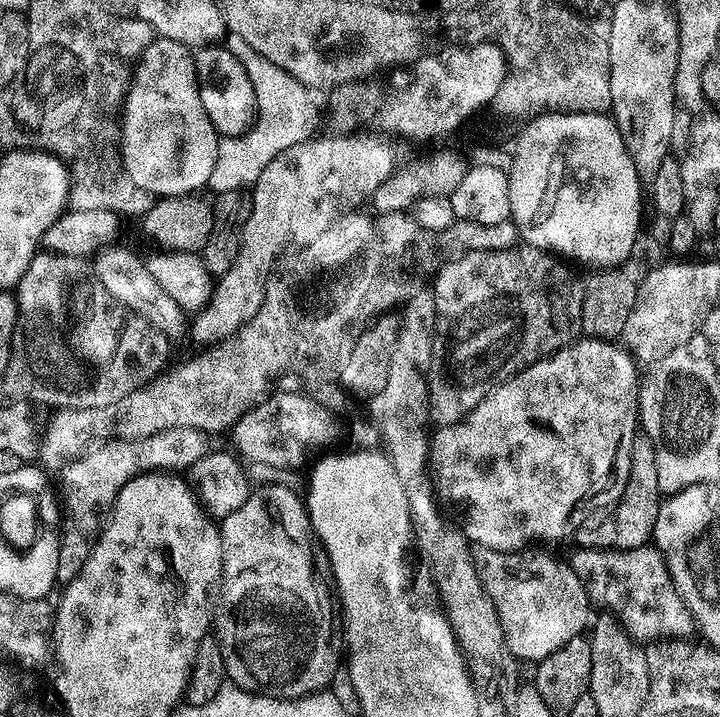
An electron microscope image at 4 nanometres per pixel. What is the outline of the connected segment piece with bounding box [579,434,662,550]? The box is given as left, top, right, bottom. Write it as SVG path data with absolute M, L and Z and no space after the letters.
M637 434L634 438L626 472L628 472L628 481L624 484L624 493L621 494L612 517L602 521L597 528L581 534L579 543L583 547L601 550L643 548L652 540L652 531L662 503L662 493L658 490L658 466L654 462L654 446L648 436Z

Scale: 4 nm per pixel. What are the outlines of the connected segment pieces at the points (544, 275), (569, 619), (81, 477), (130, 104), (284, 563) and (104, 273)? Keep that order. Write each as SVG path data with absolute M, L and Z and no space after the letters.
M513 246L502 250L478 250L477 252L461 252L453 255L453 260L448 260L440 268L440 273L436 276L436 285L430 288L434 302L436 303L436 329L432 339L432 367L427 380L428 386L428 414L431 423L436 426L445 424L457 424L464 417L492 393L499 384L505 384L514 374L526 370L534 362L546 360L553 356L559 348L565 347L573 339L572 331L577 331L580 319L582 318L582 298L584 297L584 284L563 259L555 255L541 252L538 248L527 246Z
M477 547L472 554L476 574L502 622L506 646L520 662L545 660L590 624L588 592L575 571L544 552L532 551L536 550L499 552Z
M171 428L150 434L141 440L112 438L96 446L101 448L93 447L67 461L59 469L60 492L64 495L64 504L62 500L62 535L56 571L57 581L66 585L80 573L96 544L96 539L104 531L105 513L111 509L116 495L120 493L122 486L126 486L126 482L144 472L165 471L172 474L180 470L176 468L191 468L194 462L198 462L209 451L210 445L204 440L207 440L205 433L197 428Z
M153 39L152 45L140 55L122 105L120 158L127 180L134 182L134 186L142 186L142 190L157 198L199 193L199 188L203 189L208 183L210 170L214 170L214 158L218 158L218 142L221 139L199 97L193 49L173 40Z
M268 484L265 486L265 488L260 488L257 490L249 491L248 497L246 498L246 502L242 502L242 506L238 506L238 510L234 510L234 514L230 514L225 518L225 520L219 521L218 527L220 529L220 574L218 577L218 588L220 586L220 597L215 597L214 600L214 606L216 602L216 614L214 610L214 615L211 617L210 620L210 628L211 631L214 633L214 639L216 642L216 645L218 646L218 650L220 651L220 659L219 663L222 665L222 672L225 677L228 676L233 685L235 687L241 688L244 692L253 692L255 696L273 696L274 698L278 698L279 700L297 700L300 696L310 696L313 692L322 692L325 691L329 687L328 684L331 682L332 679L336 676L336 644L335 640L338 640L338 620L336 617L336 620L334 617L332 617L332 608L334 612L334 592L333 589L330 587L329 581L326 579L324 581L324 576L322 573L319 572L318 569L316 569L316 556L314 553L312 553L312 544L314 548L314 533L309 525L308 522L308 509L306 507L305 501L303 499L300 500L298 497L295 496L294 493L291 492L288 488L283 488L280 484Z
M110 246L99 253L94 260L96 277L100 279L102 286L106 286L106 294L110 294L110 298L123 304L129 313L150 322L150 326L154 326L164 336L175 338L182 335L186 332L184 309L178 306L178 302L174 302L174 298L170 298L170 294L166 294L166 290L162 290L162 286L158 286L154 274L150 274L143 259L140 261L130 249L120 247Z

